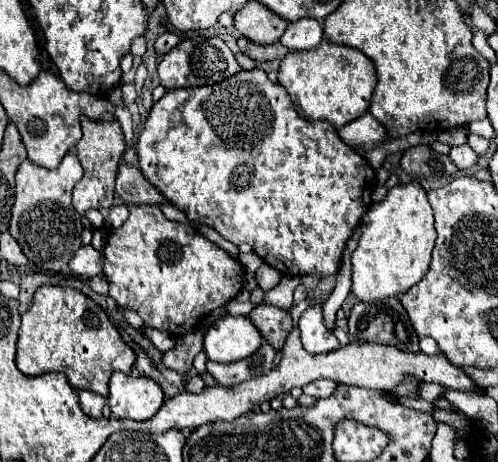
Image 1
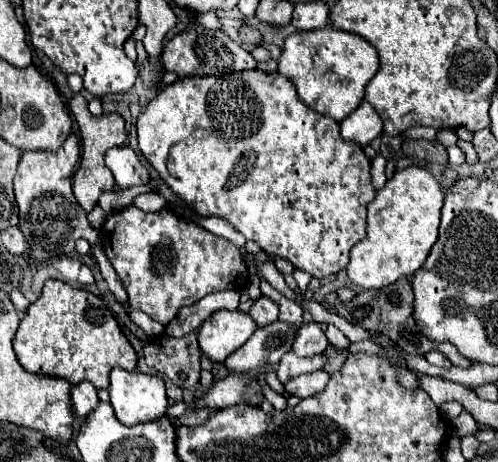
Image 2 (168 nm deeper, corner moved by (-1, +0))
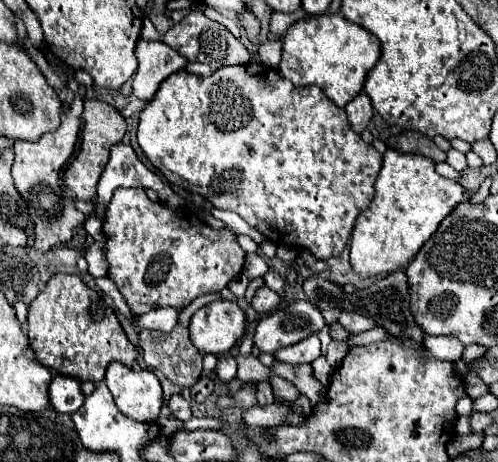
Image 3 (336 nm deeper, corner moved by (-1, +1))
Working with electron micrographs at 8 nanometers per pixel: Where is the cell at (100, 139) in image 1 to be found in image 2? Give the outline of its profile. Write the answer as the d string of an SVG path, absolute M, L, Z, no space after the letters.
M74 94L68 106L70 106L70 112L74 114L76 124L78 124L80 144L82 144L82 160L80 160L78 170L72 176L72 188L74 188L74 196L80 202L80 206L86 212L92 212L92 208L98 204L100 194L114 190L114 178L112 178L112 172L104 164L104 156L106 156L108 148L118 148L118 146L126 144L128 136L124 130L124 118L118 114L92 116L88 110L88 102L80 94Z

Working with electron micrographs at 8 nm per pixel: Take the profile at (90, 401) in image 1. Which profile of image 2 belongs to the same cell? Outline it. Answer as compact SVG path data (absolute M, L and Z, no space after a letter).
M80 382L80 384L72 386L70 398L72 398L72 406L74 406L76 416L82 416L82 418L88 416L90 412L94 412L98 406L96 388L90 382Z

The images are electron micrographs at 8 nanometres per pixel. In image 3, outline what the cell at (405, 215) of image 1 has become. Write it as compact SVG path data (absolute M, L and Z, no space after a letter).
M386 149L376 195L370 205L356 217L350 259L358 275L370 277L406 267L420 247L438 229L442 219L462 201L470 199L470 191L456 181L444 179L434 171L434 161L420 153L398 153Z

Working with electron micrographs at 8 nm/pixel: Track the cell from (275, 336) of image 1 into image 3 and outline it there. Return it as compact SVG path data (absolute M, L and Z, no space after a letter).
M260 287L252 299L252 307L260 313L260 315L266 315L266 313L272 313L278 303L280 303L280 295L274 293L270 287Z

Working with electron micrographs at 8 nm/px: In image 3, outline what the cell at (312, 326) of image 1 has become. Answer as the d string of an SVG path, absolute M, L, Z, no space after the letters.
M312 335L312 337L306 337L304 341L300 341L296 345L278 349L274 353L274 357L276 357L276 361L284 361L284 363L290 363L290 365L300 365L300 363L312 363L320 353L322 353L320 351L320 339L316 335Z

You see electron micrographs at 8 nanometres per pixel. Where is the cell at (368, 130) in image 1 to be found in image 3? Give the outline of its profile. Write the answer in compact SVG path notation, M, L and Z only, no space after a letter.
M362 91L356 99L352 99L346 107L344 107L346 115L348 115L348 123L350 123L350 129L356 131L356 133L362 133L368 125L368 121L372 119L372 103L368 99L368 95Z

